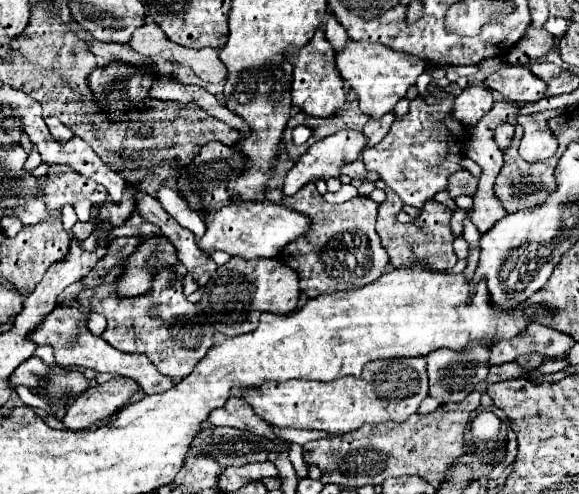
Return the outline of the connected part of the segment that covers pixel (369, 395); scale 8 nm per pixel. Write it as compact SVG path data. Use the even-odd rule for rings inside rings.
M392 358L392 360L374 360L364 366L360 378L344 376L334 382L310 382L310 380L288 380L284 384L264 384L260 388L248 388L244 392L244 402L254 406L254 412L266 422L278 428L304 428L304 430L324 430L330 434L346 434L358 430L364 422L404 422L408 416L416 414L420 402L428 396L428 374L426 358Z

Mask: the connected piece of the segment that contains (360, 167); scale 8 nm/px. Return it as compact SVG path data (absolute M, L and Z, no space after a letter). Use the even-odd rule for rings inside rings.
M356 160L356 162L348 164L348 166L344 166L342 174L348 174L350 178L360 178L360 180L364 180L364 178L366 178L366 174L368 174L368 170L364 168L364 164L362 164L360 160Z

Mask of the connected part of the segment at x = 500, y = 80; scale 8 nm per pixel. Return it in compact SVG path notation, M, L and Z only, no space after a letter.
M504 64L484 84L490 90L500 92L506 100L518 102L518 104L538 102L546 96L544 82L540 82L540 78L536 78L526 66Z

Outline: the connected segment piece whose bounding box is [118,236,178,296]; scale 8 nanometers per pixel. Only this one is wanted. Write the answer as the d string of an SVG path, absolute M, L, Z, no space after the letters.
M152 236L132 258L126 260L124 276L118 282L120 296L138 296L146 294L152 286L152 278L156 272L160 272L164 266L166 268L176 268L178 256L176 248L170 244L168 238L164 236Z

